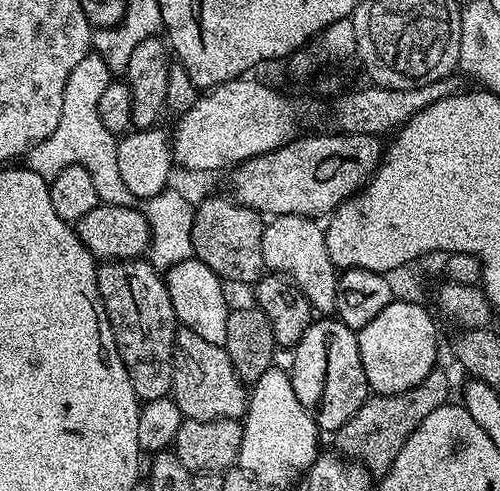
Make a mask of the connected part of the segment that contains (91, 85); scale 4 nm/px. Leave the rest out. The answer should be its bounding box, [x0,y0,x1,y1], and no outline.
[24,53,131,206]

